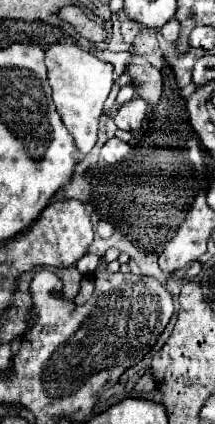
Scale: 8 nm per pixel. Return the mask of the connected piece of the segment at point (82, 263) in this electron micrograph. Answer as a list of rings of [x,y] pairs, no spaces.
[[[85,254],[75,266],[77,266],[77,270],[83,274],[83,276],[91,276],[93,272],[95,272],[95,268],[97,268],[97,264],[99,264],[99,256],[97,254]]]

